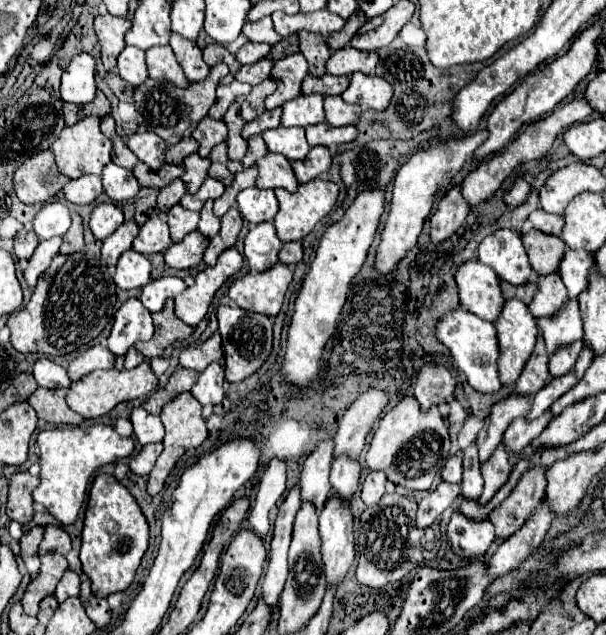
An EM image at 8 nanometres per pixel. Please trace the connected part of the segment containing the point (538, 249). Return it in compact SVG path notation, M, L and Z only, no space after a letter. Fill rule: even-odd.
M531 230L521 238L527 250L529 262L537 274L549 274L557 270L557 262L561 262L561 254L565 252L565 242L559 236Z

